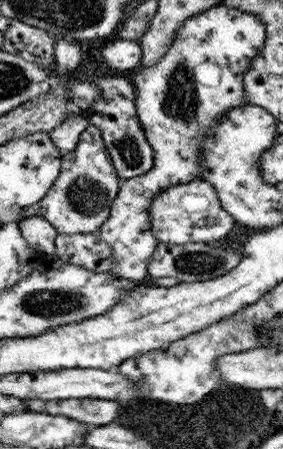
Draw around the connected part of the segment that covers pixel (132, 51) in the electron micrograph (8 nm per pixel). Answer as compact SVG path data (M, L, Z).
M110 40L102 50L102 60L108 68L126 74L137 66L141 66L142 47L138 40Z

